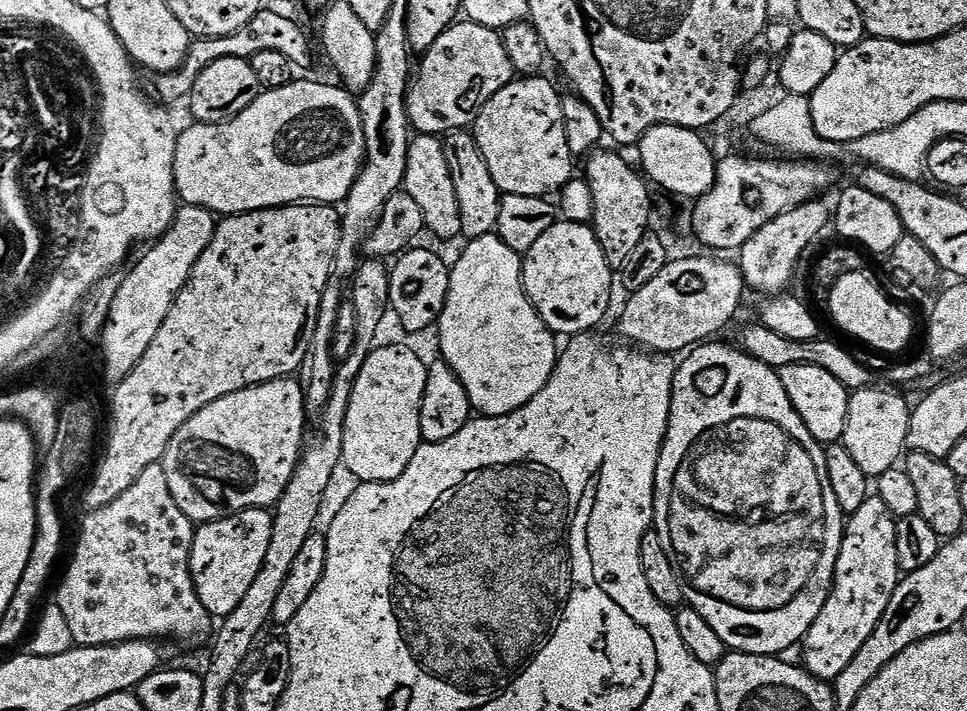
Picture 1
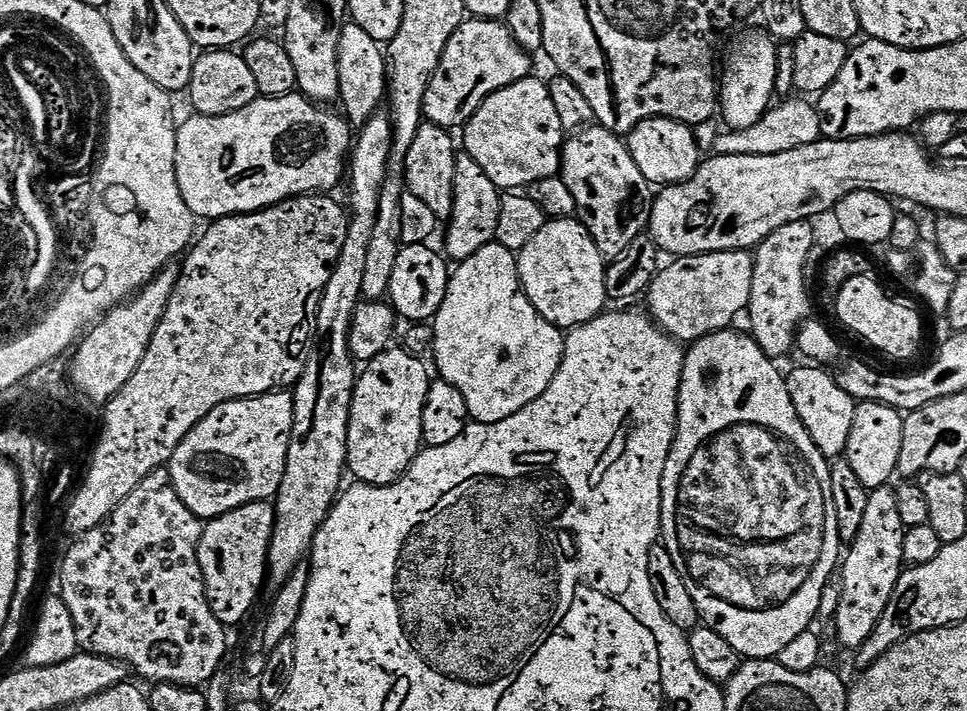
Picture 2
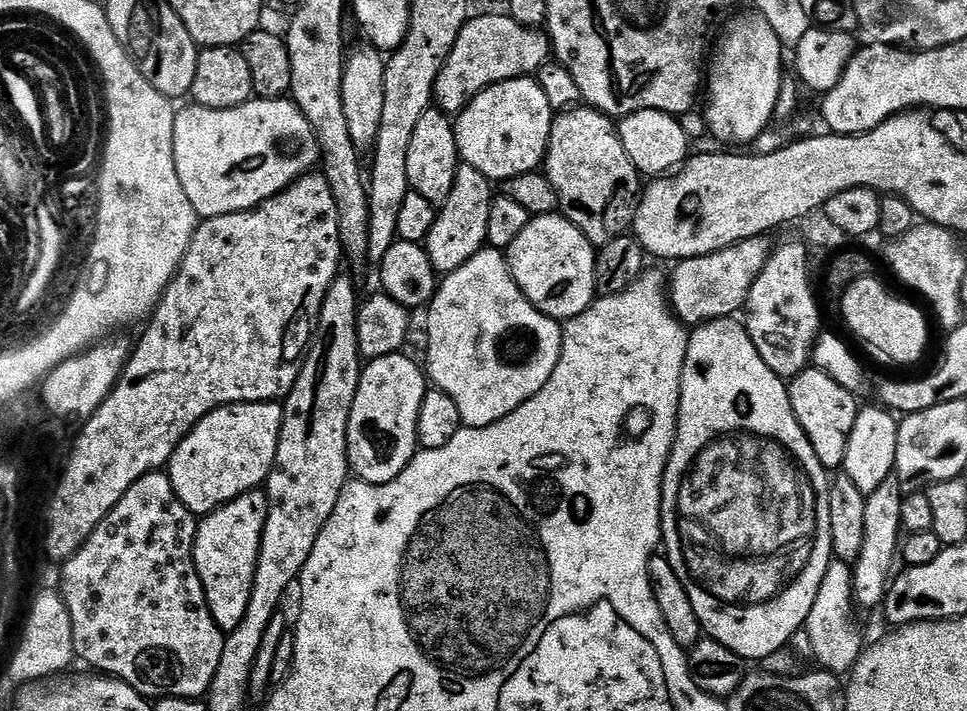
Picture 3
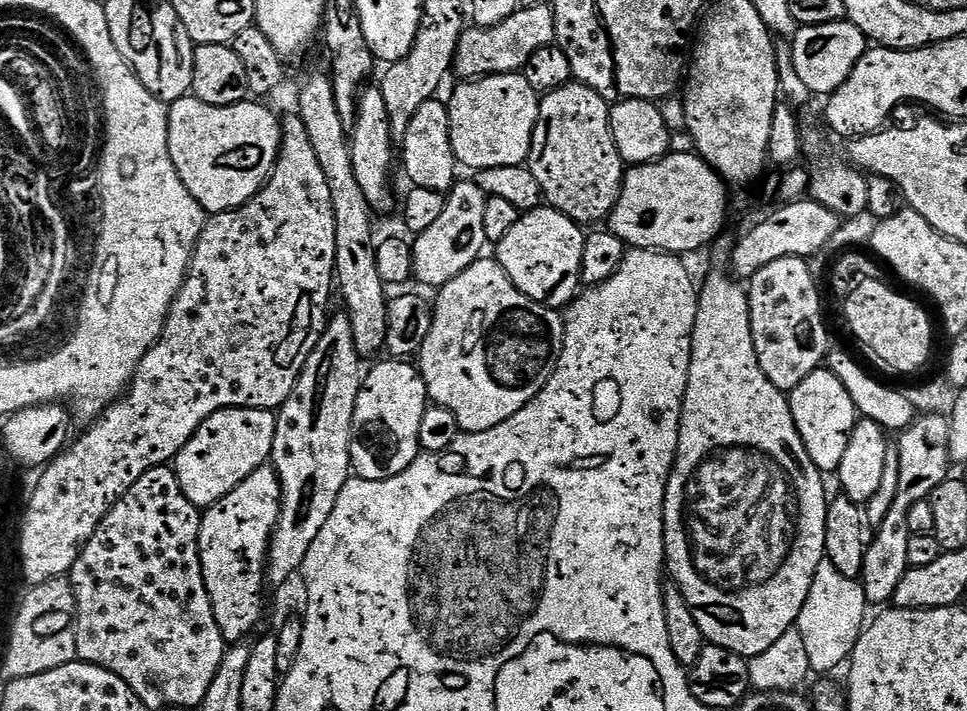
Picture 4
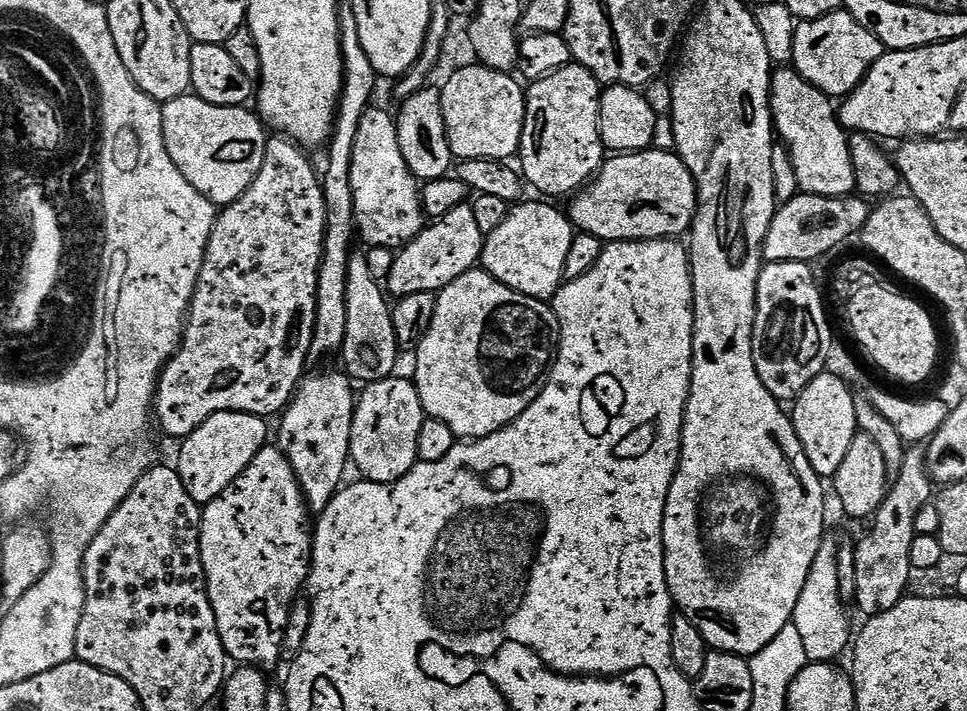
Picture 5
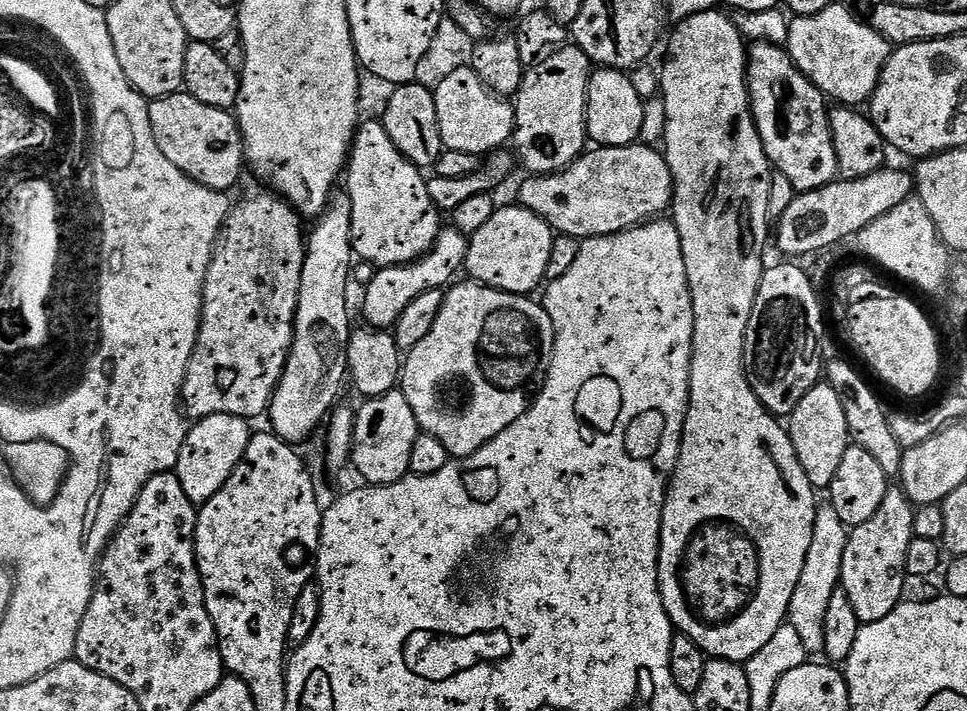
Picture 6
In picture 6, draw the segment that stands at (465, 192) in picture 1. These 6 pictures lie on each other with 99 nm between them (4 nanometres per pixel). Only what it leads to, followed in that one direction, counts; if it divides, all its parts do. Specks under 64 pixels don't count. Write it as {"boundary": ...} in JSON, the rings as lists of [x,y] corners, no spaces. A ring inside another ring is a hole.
{"boundary":[[[455,226],[441,227],[436,244],[425,256],[412,264],[399,264],[389,268],[381,268],[373,274],[373,280],[363,289],[364,316],[369,325],[381,330],[391,329],[402,318],[402,310],[418,298],[418,294],[426,294],[426,290],[447,289],[462,272],[468,253],[469,237]]]}

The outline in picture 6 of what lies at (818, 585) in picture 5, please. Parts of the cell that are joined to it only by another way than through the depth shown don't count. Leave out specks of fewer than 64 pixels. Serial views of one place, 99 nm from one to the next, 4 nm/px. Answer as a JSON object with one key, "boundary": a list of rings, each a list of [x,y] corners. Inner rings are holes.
{"boundary":[[[830,502],[817,507],[814,520],[814,538],[810,544],[810,554],[806,556],[806,566],[802,568],[802,578],[798,578],[798,586],[794,590],[794,598],[790,598],[787,623],[798,630],[799,637],[808,654],[823,653],[824,650],[824,619],[830,606],[830,598],[840,584],[842,558],[848,553],[850,532],[838,518],[838,510]]]}

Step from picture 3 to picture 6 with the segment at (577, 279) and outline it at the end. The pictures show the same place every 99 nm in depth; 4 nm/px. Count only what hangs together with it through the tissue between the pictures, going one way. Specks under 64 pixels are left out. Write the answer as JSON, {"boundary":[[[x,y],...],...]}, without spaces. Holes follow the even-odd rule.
{"boundary":[[[500,206],[490,222],[486,222],[470,237],[464,268],[477,284],[485,284],[487,288],[515,296],[528,296],[545,283],[553,239],[552,227],[538,214],[519,206]]]}

